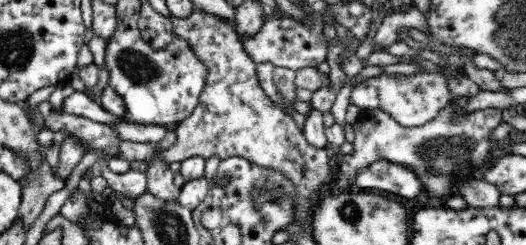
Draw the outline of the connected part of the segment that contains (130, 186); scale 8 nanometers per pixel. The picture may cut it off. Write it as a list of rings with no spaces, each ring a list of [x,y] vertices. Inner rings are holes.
[[[100,156],[98,162],[94,164],[93,173],[102,176],[107,182],[107,186],[112,188],[118,196],[135,199],[147,190],[145,173],[132,169],[118,174],[110,170],[108,161],[109,159],[106,159],[105,156]]]

